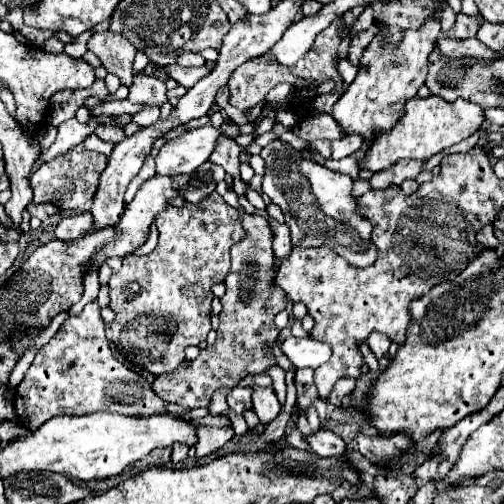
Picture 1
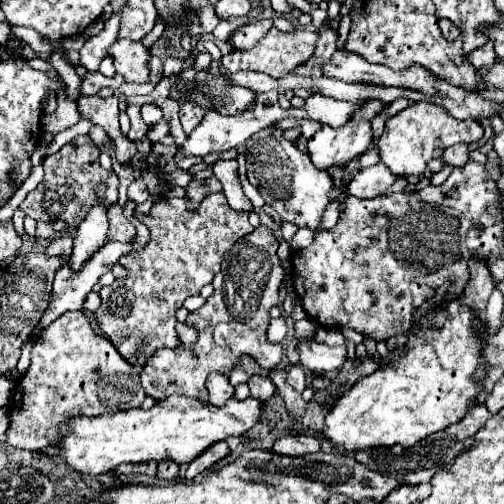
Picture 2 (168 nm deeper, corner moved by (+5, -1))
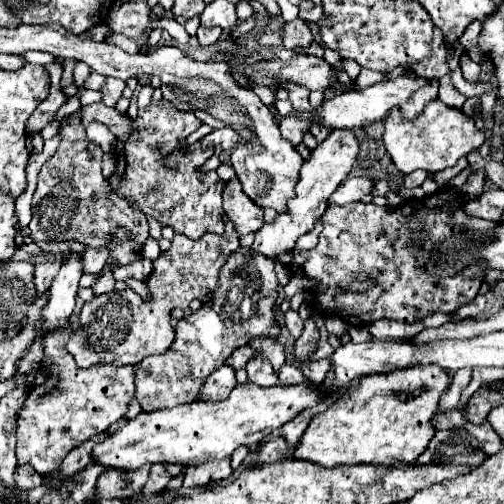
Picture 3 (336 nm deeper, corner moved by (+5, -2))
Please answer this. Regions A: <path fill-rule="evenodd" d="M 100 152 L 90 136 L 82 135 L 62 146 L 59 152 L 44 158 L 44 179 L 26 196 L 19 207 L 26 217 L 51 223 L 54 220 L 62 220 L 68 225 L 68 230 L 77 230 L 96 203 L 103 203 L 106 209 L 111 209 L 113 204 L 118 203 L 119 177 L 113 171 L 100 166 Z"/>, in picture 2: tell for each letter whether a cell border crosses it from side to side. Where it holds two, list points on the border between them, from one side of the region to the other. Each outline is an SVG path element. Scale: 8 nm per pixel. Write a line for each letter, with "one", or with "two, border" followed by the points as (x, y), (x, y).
A: one

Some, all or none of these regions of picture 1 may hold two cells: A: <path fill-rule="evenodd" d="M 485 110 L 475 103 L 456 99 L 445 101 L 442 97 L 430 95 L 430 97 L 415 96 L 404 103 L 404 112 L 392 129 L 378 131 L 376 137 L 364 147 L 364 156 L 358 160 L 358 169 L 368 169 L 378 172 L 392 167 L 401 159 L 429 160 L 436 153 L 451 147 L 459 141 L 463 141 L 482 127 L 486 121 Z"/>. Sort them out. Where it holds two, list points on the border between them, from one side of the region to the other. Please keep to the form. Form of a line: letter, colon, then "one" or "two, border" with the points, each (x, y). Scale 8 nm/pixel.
A: one

